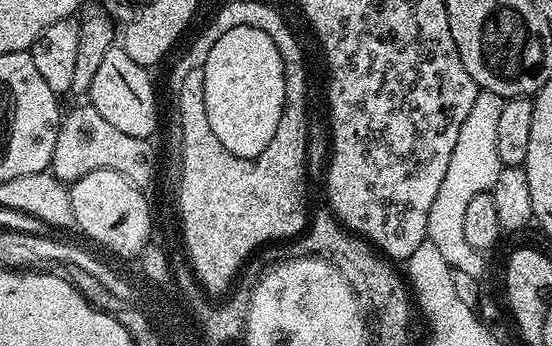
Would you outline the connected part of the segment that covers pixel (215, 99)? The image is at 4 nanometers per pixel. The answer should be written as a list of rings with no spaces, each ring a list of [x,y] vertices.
[[[253,27],[223,34],[220,43],[211,45],[200,82],[199,92],[205,96],[213,132],[241,156],[261,152],[277,128],[277,116],[281,116],[281,60],[277,60],[269,36],[253,32]]]

